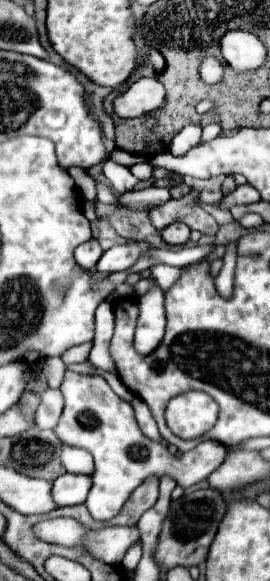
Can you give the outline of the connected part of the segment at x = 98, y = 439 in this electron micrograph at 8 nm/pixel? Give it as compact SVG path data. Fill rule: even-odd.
M66 372L60 392L64 394L64 412L56 426L60 442L84 448L94 456L96 472L92 476L86 506L96 520L110 520L116 516L134 488L152 474L158 478L168 474L180 486L188 488L200 480L206 480L226 458L226 448L214 440L198 444L188 454L182 454L182 458L172 456L166 446L146 438L140 432L132 406L116 396L102 376Z

